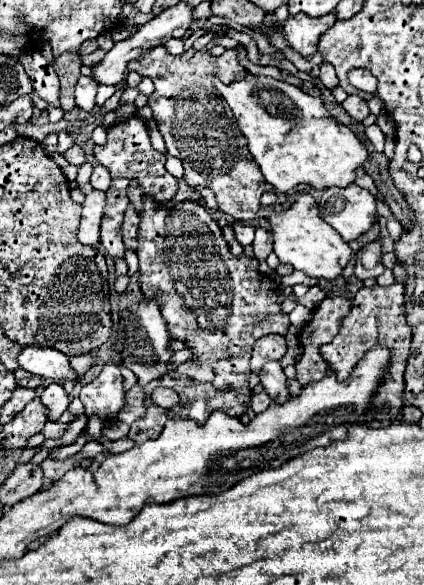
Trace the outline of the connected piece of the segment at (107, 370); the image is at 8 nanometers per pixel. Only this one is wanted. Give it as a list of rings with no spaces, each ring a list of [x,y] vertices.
[[[104,364],[98,378],[84,384],[78,396],[86,408],[86,416],[98,416],[102,422],[114,420],[126,406],[126,390],[120,368],[116,364]]]

